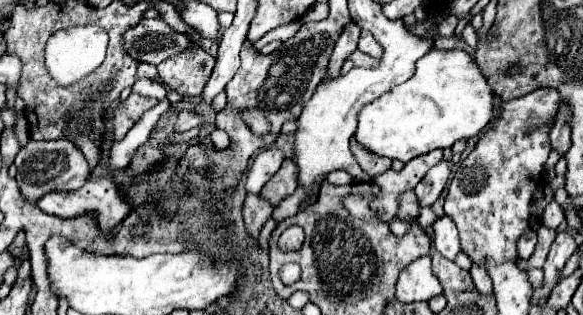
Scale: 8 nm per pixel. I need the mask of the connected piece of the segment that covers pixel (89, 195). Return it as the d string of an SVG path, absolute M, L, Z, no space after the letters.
M112 176L92 178L82 188L78 188L74 192L50 192L44 198L38 200L38 206L46 214L52 214L52 216L58 216L58 218L76 218L76 216L82 216L82 214L92 214L98 222L98 228L104 230L104 232L114 230L122 222L122 218L126 218L126 214L130 214L130 204L126 204L122 200L120 192L116 190L116 186L112 182Z

